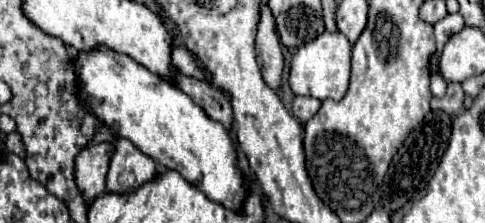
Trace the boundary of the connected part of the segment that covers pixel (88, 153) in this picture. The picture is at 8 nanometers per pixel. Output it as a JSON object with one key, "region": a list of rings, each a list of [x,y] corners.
{"region":[[[100,142],[84,148],[80,156],[76,156],[76,182],[88,202],[106,190],[106,174],[112,154],[114,142]]]}

